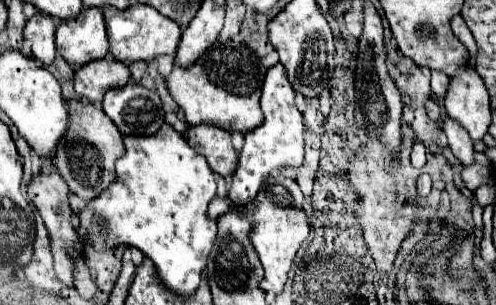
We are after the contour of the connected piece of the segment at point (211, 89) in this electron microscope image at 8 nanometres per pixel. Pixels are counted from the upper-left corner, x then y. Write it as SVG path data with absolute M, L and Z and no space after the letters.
M225 39L215 41L193 65L173 65L171 75L165 77L165 85L175 103L183 109L189 125L209 123L225 131L239 129L247 133L263 123L259 99L265 71L259 57L247 45L237 39Z

